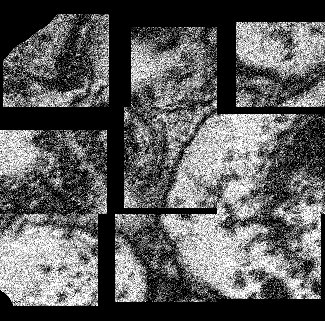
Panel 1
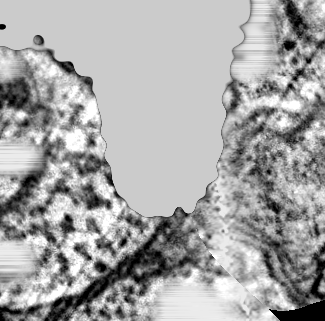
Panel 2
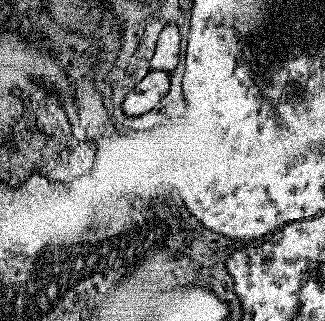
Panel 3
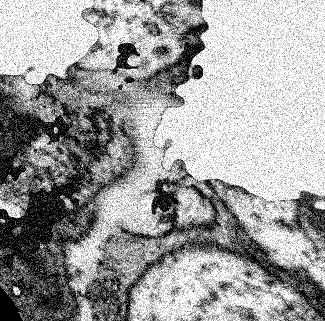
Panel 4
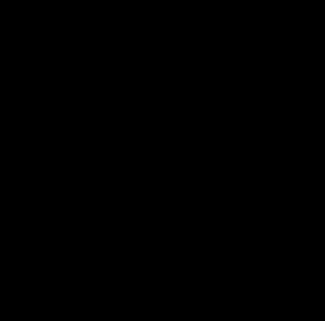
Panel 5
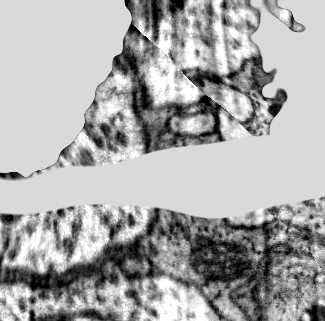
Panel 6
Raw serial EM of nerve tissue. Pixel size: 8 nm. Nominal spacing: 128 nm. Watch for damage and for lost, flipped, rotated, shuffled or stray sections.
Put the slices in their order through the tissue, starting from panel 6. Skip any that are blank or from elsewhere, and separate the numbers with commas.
6, 2, 4, 1, 3

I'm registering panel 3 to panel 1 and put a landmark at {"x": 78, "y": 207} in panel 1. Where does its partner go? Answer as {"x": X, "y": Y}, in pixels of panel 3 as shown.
{"x": 125, "y": 243}

